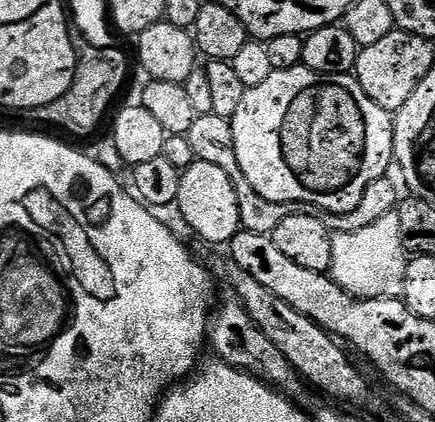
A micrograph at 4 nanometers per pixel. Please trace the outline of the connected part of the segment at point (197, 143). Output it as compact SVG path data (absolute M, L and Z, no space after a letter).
M213 112L198 113L195 123L191 123L191 131L185 133L185 138L187 143L191 143L191 147L194 148L198 161L215 163L215 167L227 171L227 179L231 179L231 183L235 187L235 195L239 199L242 229L271 235L275 231L275 227L279 227L279 223L283 223L283 219L287 219L295 212L292 205L271 203L271 199L263 199L263 195L259 195L255 191L255 187L251 187L251 183L247 183L247 179L243 175L243 167L239 167L239 158L235 156L235 135L230 118L220 117Z

